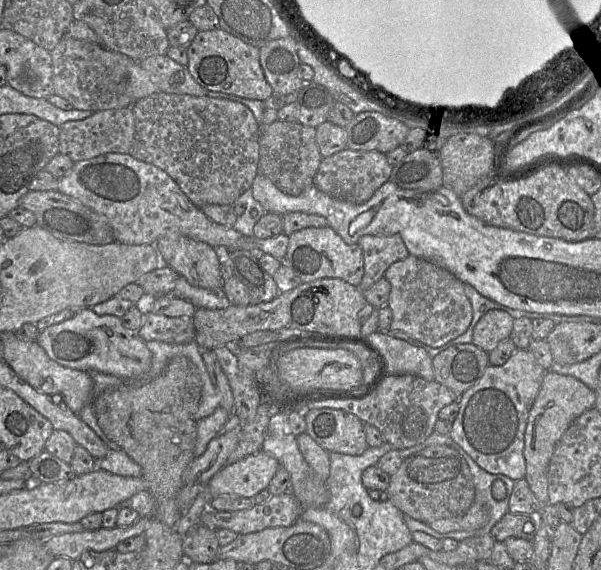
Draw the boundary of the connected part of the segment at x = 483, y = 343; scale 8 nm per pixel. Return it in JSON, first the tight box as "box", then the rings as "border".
{"box":[472,311,514,353],"border":[[[488,311],[475,326],[472,343],[487,353],[491,352],[499,342],[510,338],[514,320],[506,311]]]}

